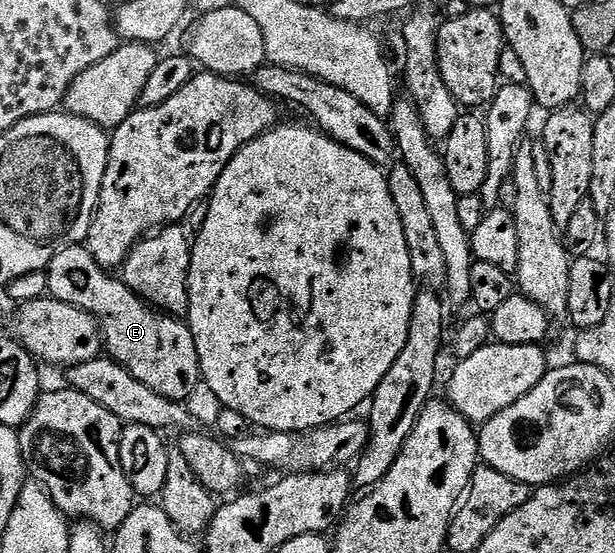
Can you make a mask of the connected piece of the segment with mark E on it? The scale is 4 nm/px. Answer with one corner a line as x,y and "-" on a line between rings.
85,245
69,247
56,253
56,257
50,262
48,274
49,294
53,298
68,305
76,305
76,309
84,309
98,318
98,323
102,326
104,351
109,358
120,364
136,381
143,382
161,397
179,401
192,397
192,389
200,386
202,366
196,353
196,341
189,326
181,318
165,314
143,301
132,289
128,289
128,285
123,283
117,274
101,267

